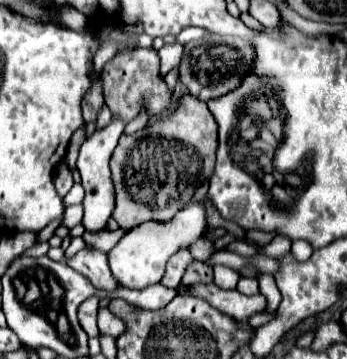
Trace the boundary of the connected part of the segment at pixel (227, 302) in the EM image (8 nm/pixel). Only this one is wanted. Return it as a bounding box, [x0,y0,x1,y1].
[178,284,266,322]

